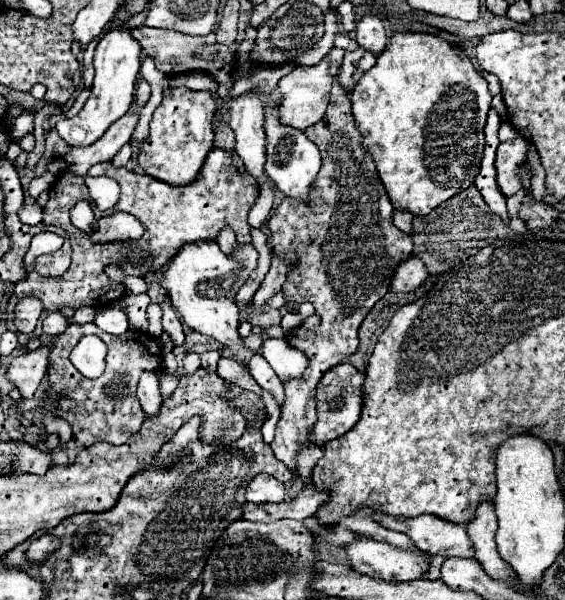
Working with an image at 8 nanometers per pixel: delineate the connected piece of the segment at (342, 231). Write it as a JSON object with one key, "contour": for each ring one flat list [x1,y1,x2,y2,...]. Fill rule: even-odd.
{"contour":[[334,81,332,93,330,93,330,105,328,111,324,115,324,121,316,123,314,127,304,131,308,135,310,141,314,141,322,153,322,167,312,183,312,191,308,201,298,201,298,199,290,199,286,197,280,207,274,211,274,215,270,217,268,229,270,229,270,243,274,249,274,255,284,255,284,253,296,253,298,255,298,267,294,267,288,273,288,279,282,287,290,313,298,313,298,307,302,303,312,303,316,309,316,315,320,317,320,327,310,331,310,329,302,329,296,327,292,331,286,333,286,341,302,351,308,357,308,367,302,373,302,377,294,377,294,379,286,379,284,381,284,405,282,405,282,417,278,421,278,429,276,429,276,439,272,443,272,451,276,455,276,459,280,459,292,473,292,485,288,487,288,495,290,499,294,499,300,491,302,491,302,477,298,473,298,463,296,463,296,455,300,451,302,445,312,443,310,433,314,429,314,421,316,417,316,385,320,381,320,377,334,365,342,363,344,357,356,353,358,349,358,327,364,321,364,317,370,313,370,309,390,291,390,283,394,277,394,269,398,269,398,265,408,259,412,255,412,239,410,235,398,231,392,223,392,203,382,187,382,181,378,179,374,161,370,159,370,155,366,155,366,151,362,149,362,135,354,123,352,117,352,105,350,105,350,97,344,93,344,89,340,87,338,81]]}

